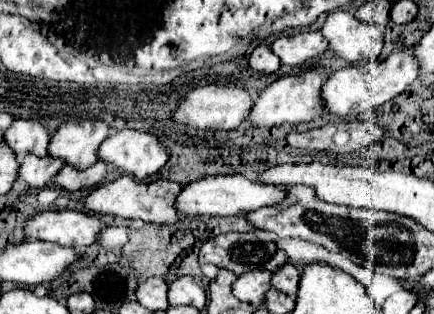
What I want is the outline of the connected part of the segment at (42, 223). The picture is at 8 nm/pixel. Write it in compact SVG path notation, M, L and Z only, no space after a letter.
M49 210L31 218L25 226L27 238L55 242L59 246L73 246L83 250L91 246L99 234L107 228L95 214L85 214L77 210Z

